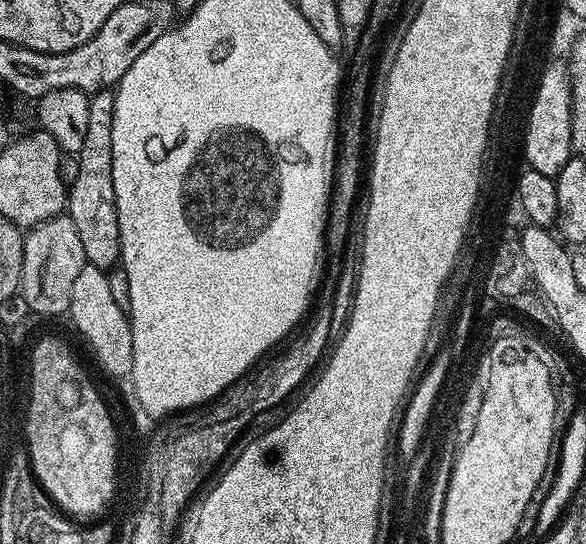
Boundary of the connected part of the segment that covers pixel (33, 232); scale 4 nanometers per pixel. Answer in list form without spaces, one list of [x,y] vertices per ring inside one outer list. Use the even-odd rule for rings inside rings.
[[[68,216],[51,217],[31,226],[24,233],[19,296],[26,299],[33,314],[41,313],[44,317],[56,317],[59,313],[67,314],[78,271],[82,271],[84,264],[86,262],[82,242]]]

